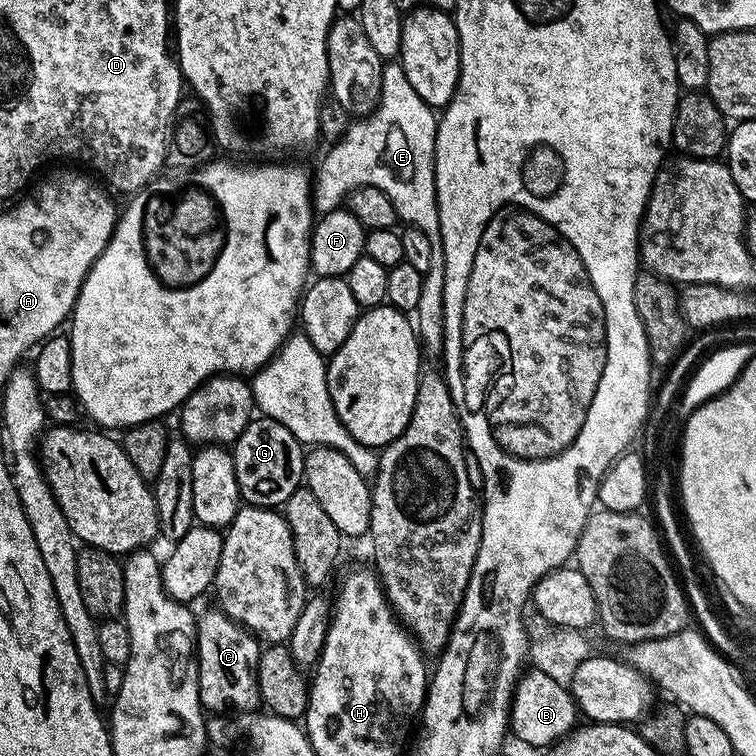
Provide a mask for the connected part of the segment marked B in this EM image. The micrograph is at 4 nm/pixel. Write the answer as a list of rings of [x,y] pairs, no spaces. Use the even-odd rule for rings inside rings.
[[[535,669],[525,671],[516,683],[510,709],[510,732],[522,743],[534,748],[545,749],[555,744],[561,737],[568,735],[577,727],[578,709],[576,699],[569,687],[555,682],[545,672]]]

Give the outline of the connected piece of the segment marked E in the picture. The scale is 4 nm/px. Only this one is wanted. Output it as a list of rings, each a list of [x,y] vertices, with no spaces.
[[[399,62],[385,63],[379,106],[369,116],[353,119],[341,140],[327,149],[320,169],[314,172],[312,206],[320,214],[332,212],[347,201],[355,188],[374,186],[394,202],[396,215],[405,225],[422,230],[430,238],[430,270],[424,273],[414,327],[423,351],[439,357],[444,351],[442,286],[446,274],[434,178],[437,123],[437,113],[418,98],[414,86],[410,86],[410,78],[406,78],[406,70],[402,70]]]

